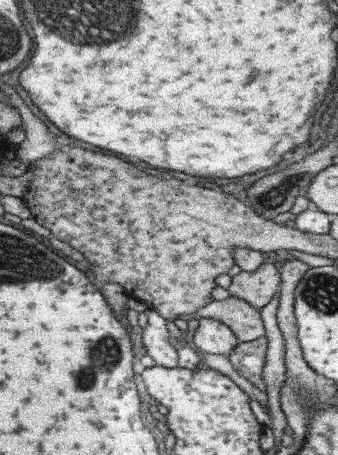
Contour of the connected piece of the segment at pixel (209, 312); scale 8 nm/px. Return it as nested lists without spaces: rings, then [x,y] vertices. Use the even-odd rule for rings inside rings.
[[[229,296],[225,300],[211,300],[191,314],[179,314],[173,319],[187,322],[189,319],[212,318],[228,326],[239,343],[264,336],[260,311],[247,302]]]

